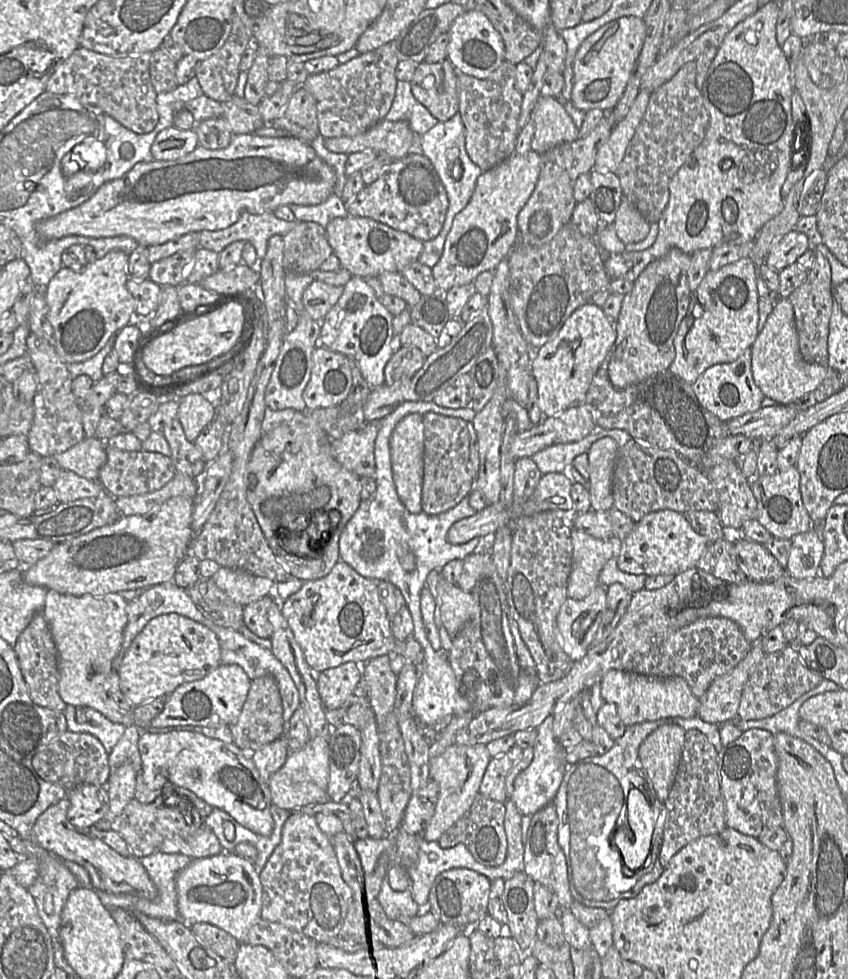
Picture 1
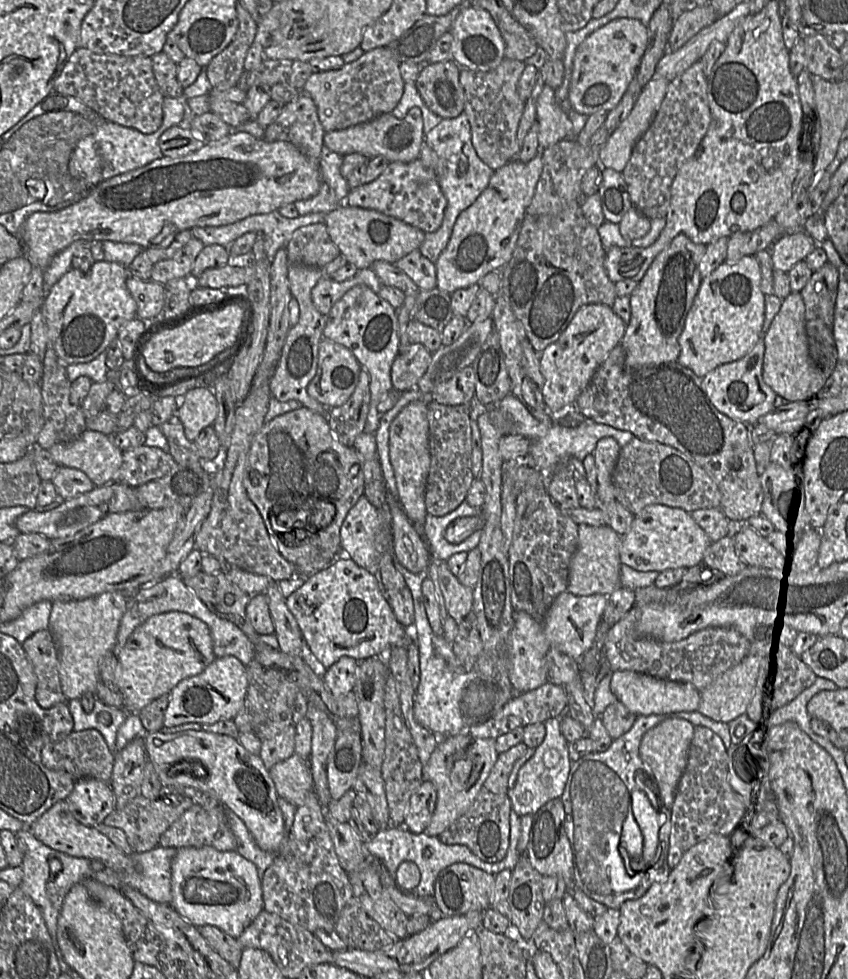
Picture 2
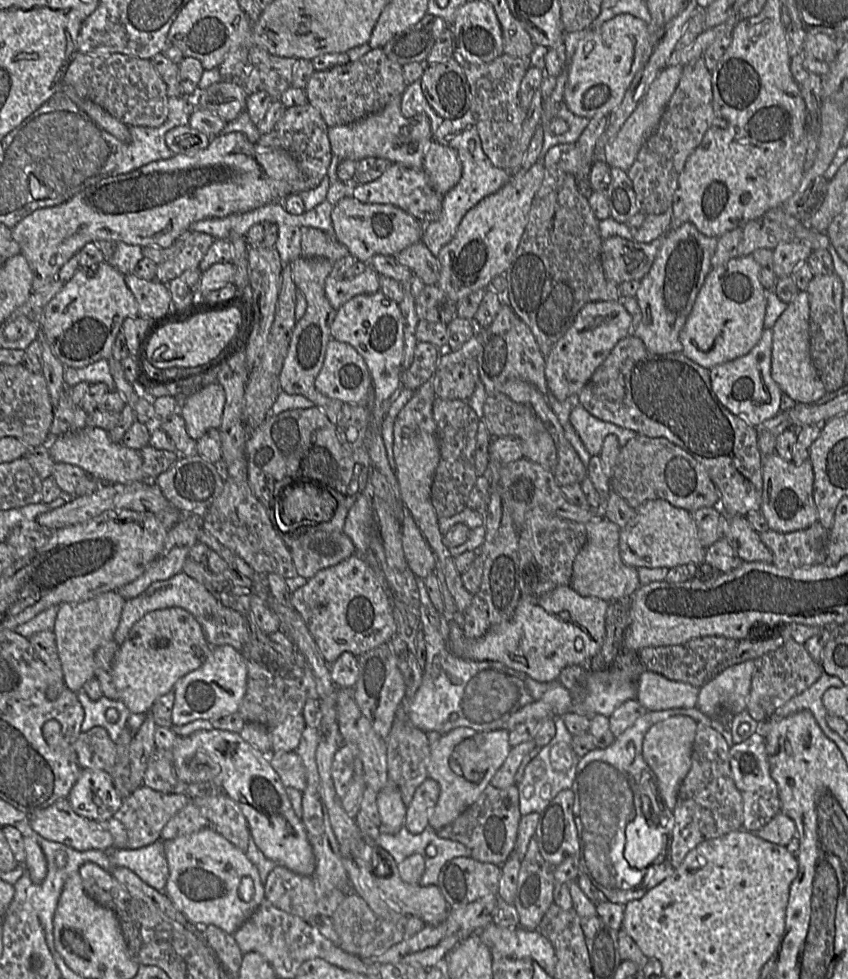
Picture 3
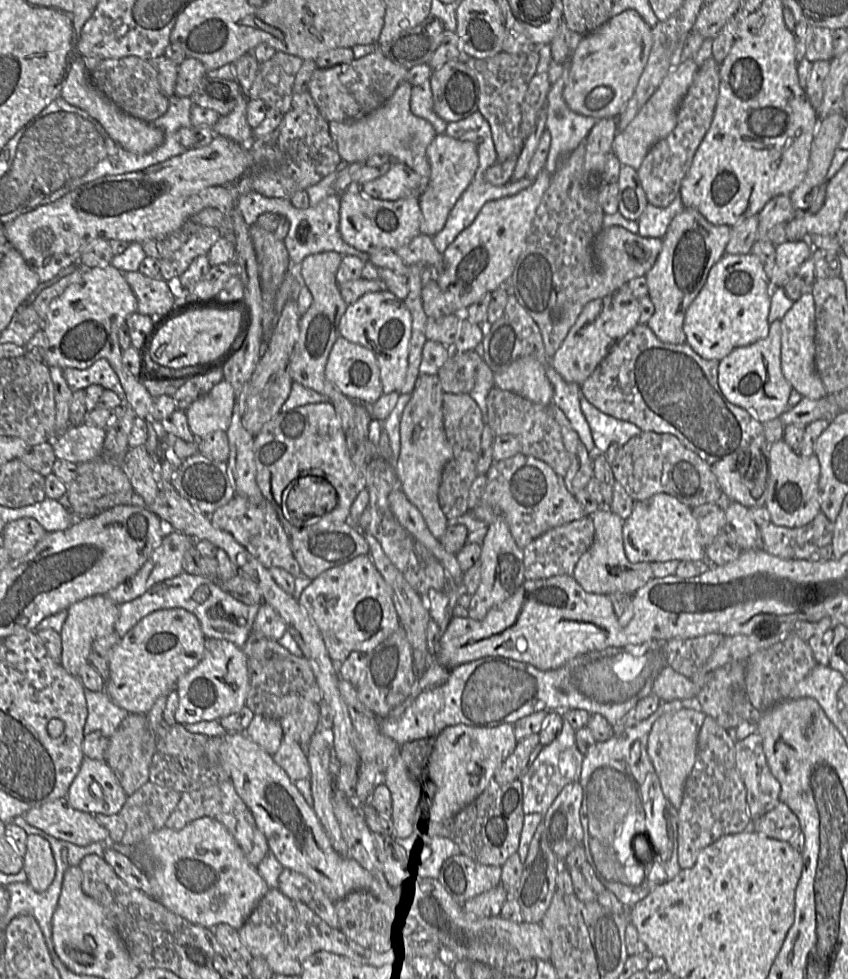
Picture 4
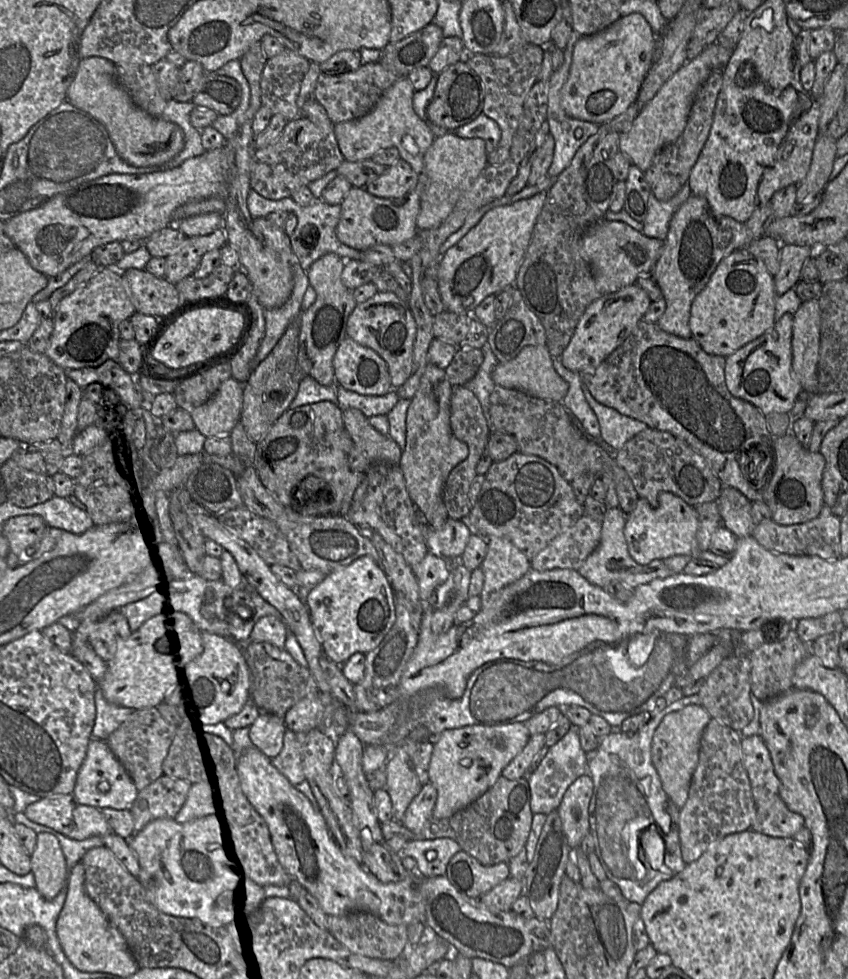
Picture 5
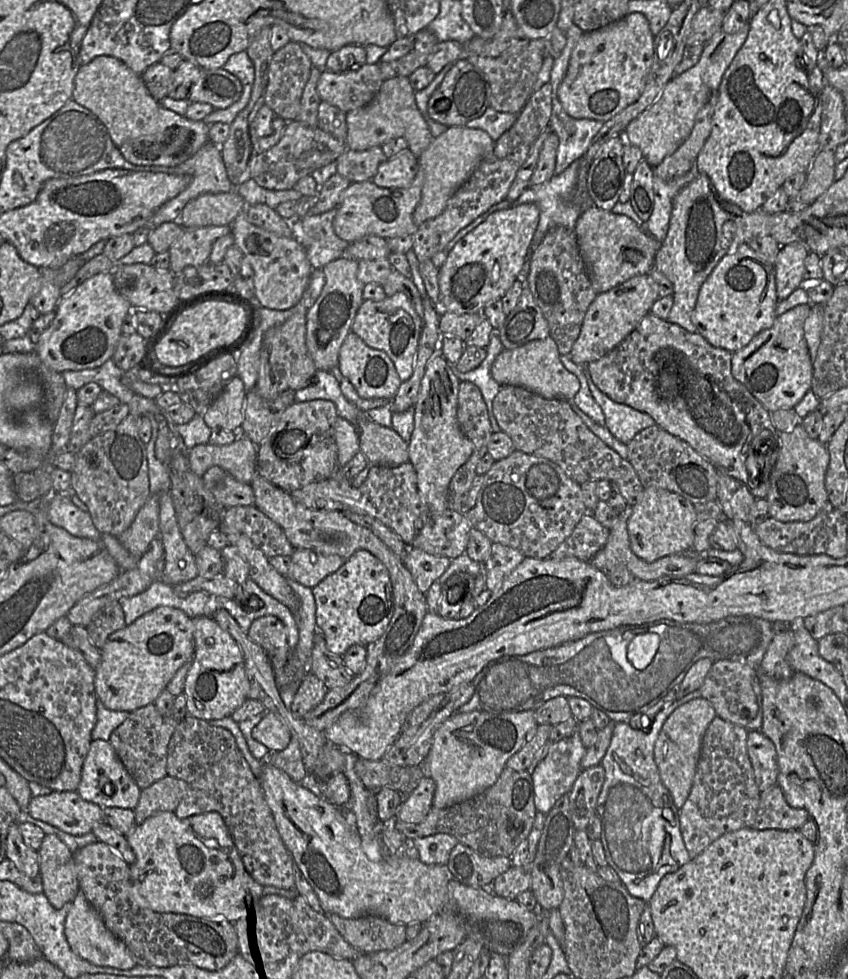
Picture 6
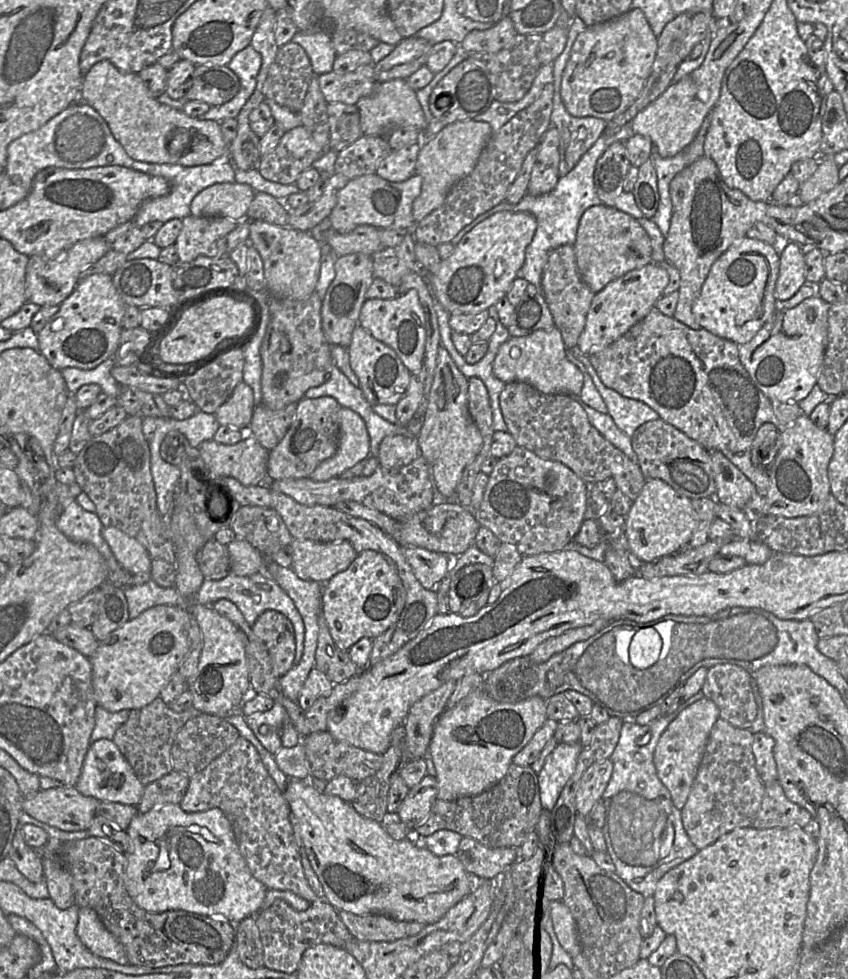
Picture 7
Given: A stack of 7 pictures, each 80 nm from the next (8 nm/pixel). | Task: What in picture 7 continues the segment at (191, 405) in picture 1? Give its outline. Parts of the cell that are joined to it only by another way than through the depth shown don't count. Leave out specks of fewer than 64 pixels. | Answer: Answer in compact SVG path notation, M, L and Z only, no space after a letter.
M244 381L239 383L230 398L214 413L220 425L246 431L255 408L252 388Z

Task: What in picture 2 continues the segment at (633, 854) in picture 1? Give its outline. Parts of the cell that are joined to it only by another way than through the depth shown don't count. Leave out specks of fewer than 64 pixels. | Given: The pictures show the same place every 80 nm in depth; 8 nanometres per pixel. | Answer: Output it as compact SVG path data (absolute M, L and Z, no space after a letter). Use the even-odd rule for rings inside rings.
M639 789L632 793L632 811L642 832L644 846L641 857L638 859L632 858L631 864L633 870L641 871L642 869L646 869L645 866L655 858L659 843L659 829L664 822L665 814L656 810L645 792ZM640 862L641 865L639 865ZM635 866L638 868L635 868Z

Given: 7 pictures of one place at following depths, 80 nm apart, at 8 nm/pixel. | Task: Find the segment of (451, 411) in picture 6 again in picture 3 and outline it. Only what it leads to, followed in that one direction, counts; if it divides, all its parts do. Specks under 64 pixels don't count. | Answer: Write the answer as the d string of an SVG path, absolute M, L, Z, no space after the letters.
M428 380L415 390L412 398L399 411L393 426L393 455L401 500L440 562L444 573L444 559L449 556L449 552L442 543L444 536L439 530L439 518L431 501L431 486L440 458L432 412L435 399L432 382Z

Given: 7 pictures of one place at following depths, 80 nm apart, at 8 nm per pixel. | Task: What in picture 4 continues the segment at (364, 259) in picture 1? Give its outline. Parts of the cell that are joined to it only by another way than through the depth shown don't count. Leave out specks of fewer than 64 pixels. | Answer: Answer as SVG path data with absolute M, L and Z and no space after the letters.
M346 190L340 195L339 202L340 236L345 243L361 252L370 254L383 248L396 251L421 233L421 210L417 197L387 201L374 199L360 191Z

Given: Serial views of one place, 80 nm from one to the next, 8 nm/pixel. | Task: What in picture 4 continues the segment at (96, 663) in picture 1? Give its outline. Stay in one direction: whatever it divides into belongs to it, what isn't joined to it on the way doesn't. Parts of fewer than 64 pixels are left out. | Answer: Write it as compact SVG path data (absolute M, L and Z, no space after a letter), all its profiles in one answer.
M95 595L72 604L67 609L67 618L60 631L62 654L61 665L71 675L78 676L81 667L88 663L92 643L112 633L118 618L119 605L105 595Z

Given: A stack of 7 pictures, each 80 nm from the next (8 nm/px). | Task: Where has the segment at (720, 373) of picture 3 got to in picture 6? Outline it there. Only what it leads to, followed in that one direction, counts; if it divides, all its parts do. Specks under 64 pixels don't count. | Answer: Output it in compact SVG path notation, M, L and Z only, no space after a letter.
M801 304L776 316L771 328L761 331L748 345L733 353L733 377L770 412L794 408L811 388L813 361L804 336L804 322L811 306Z

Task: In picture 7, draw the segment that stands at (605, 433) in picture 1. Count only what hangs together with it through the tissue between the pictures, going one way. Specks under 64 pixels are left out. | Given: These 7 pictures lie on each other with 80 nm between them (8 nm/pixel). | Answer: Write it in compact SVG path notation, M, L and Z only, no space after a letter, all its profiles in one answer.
M579 350L578 359L585 366L587 373L591 376L595 387L605 402L607 413L613 418L621 431L631 437L639 426L659 418L657 412L647 404L624 397L606 387L592 366L589 355L583 354Z

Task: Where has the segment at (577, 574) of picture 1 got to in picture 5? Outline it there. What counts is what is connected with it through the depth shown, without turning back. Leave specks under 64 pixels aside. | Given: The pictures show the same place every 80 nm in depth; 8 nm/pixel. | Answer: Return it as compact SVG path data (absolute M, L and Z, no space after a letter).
M609 507L607 509L601 521L602 530L599 545L578 569L578 572L590 583L604 588L613 581L619 581L635 589L637 586L650 583L654 579L674 575L663 560L652 560L648 564L641 565L630 556L624 535L627 516L628 514L625 514L620 508Z

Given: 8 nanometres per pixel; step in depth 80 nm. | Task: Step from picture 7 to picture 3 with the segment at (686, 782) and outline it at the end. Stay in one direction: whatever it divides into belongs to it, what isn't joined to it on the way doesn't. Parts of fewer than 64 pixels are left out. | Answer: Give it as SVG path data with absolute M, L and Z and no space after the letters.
M674 715L652 725L643 740L643 758L653 771L658 791L665 805L673 811L681 784L692 763L692 748L695 740L697 721L685 715Z

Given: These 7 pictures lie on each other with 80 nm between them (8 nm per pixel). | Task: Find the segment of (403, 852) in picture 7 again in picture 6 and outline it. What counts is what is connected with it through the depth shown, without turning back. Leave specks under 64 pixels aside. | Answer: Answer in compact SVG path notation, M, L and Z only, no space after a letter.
M270 762L263 765L259 779L283 843L328 915L336 913L345 918L359 918L372 914L392 924L409 925L426 923L442 910L447 885L453 879L447 864L427 865L419 858L411 859L403 854L387 856L378 862L371 861L362 849L361 837L350 811L337 807L323 796L313 794Z

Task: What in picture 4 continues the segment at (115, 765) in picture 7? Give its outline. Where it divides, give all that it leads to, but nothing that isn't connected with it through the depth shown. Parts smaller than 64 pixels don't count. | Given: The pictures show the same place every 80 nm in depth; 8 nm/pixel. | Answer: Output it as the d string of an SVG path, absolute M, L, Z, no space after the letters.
M87 757L66 796L74 809L92 815L118 814L127 797L107 762Z

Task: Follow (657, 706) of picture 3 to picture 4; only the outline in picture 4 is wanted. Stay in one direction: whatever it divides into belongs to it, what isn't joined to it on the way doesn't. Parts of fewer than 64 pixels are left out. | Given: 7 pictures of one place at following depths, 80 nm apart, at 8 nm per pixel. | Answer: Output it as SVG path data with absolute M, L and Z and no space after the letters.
M669 666L660 671L652 687L652 694L662 702L690 699L696 697L698 692L699 690L689 678Z

